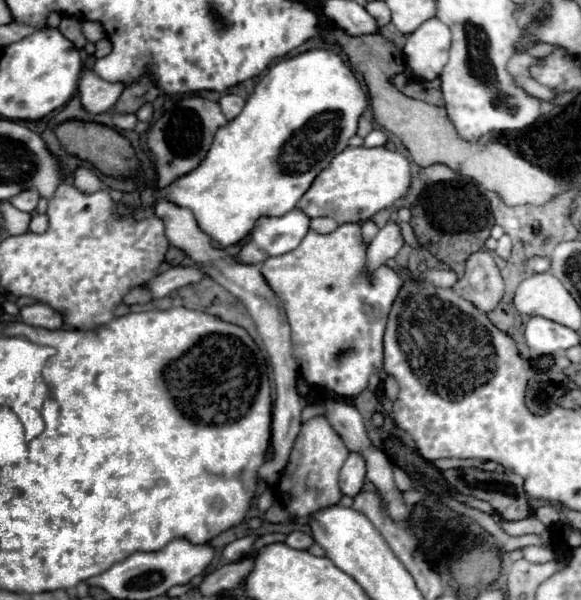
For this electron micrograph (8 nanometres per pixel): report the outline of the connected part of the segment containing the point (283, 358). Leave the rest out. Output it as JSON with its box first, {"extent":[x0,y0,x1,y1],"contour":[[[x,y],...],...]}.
{"extent":[154,199,304,483],"contour":[[[162,199],[154,205],[154,211],[156,211],[156,217],[164,221],[166,239],[170,241],[170,245],[184,251],[196,263],[196,267],[202,267],[202,271],[208,277],[212,277],[226,291],[230,291],[234,297],[238,297],[244,303],[244,307],[248,309],[254,323],[256,323],[258,335],[262,337],[264,347],[270,355],[270,363],[272,363],[272,369],[274,369],[274,381],[276,381],[276,403],[274,403],[274,411],[272,411],[274,413],[272,415],[274,455],[272,455],[272,461],[266,461],[258,469],[258,477],[266,479],[268,483],[278,483],[278,479],[282,477],[282,471],[288,463],[290,451],[294,447],[296,435],[300,431],[300,411],[304,407],[302,397],[298,395],[298,389],[296,389],[298,367],[294,363],[292,349],[290,349],[290,325],[286,321],[286,311],[282,309],[282,301],[278,301],[278,297],[274,297],[274,291],[270,289],[270,285],[266,285],[266,279],[260,273],[260,265],[242,265],[242,261],[238,261],[236,257],[228,255],[222,249],[212,247],[210,237],[198,227],[190,209],[182,209],[182,207]]]}

